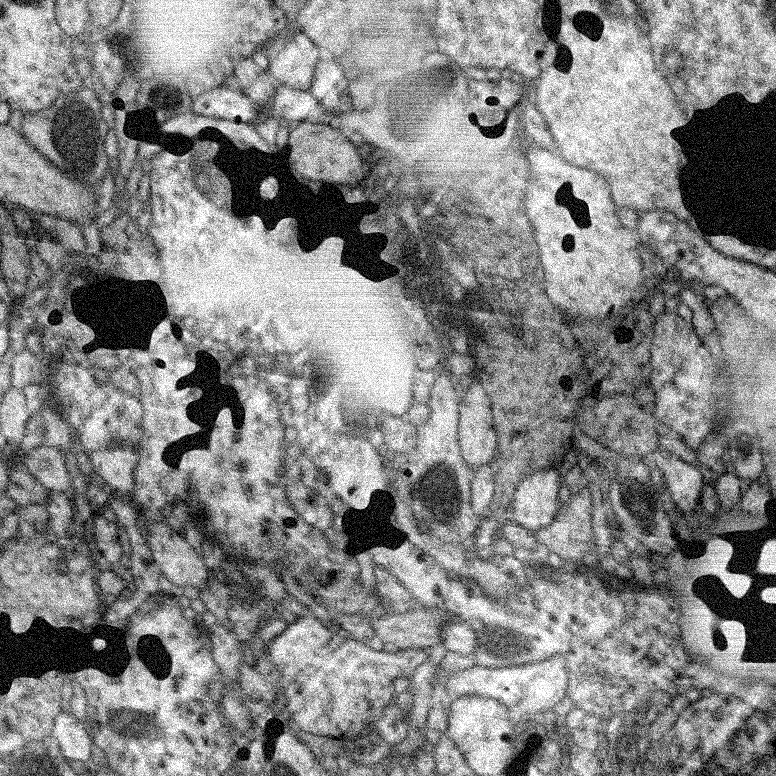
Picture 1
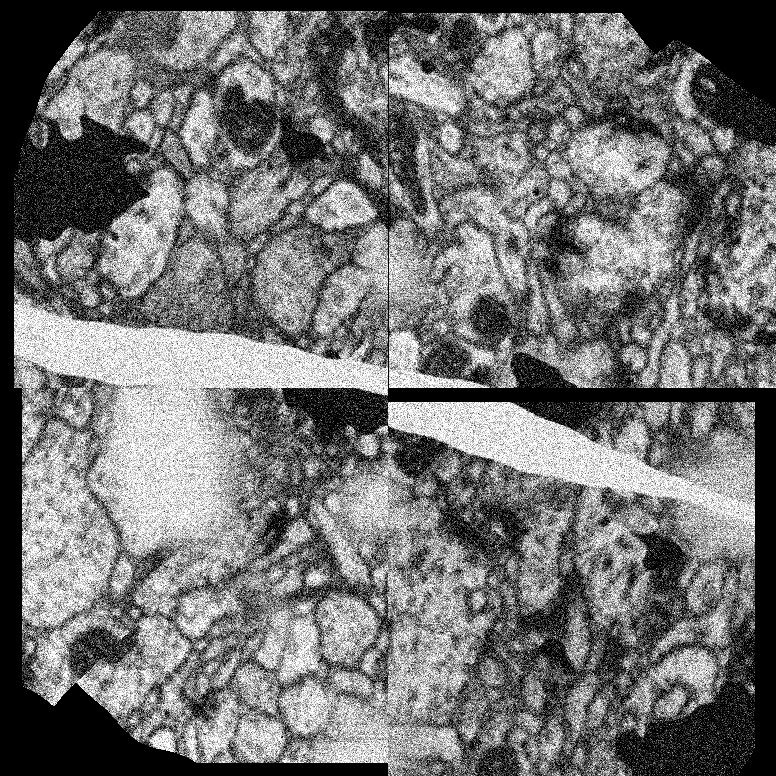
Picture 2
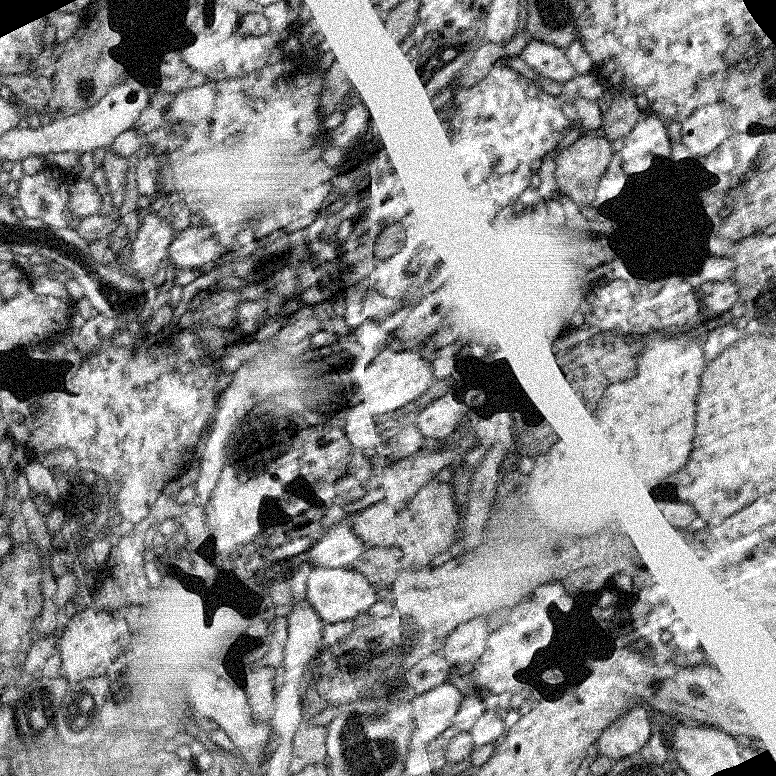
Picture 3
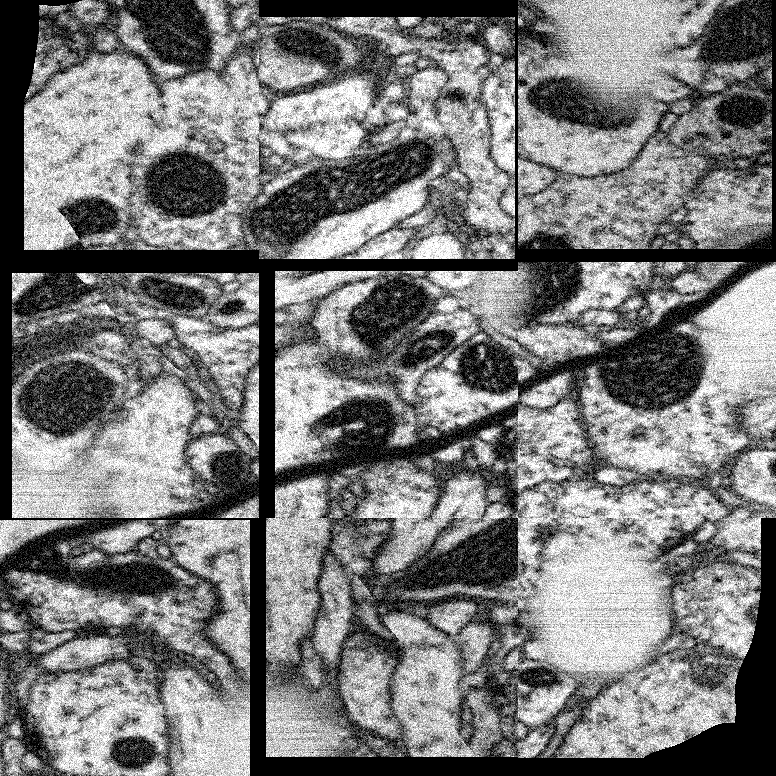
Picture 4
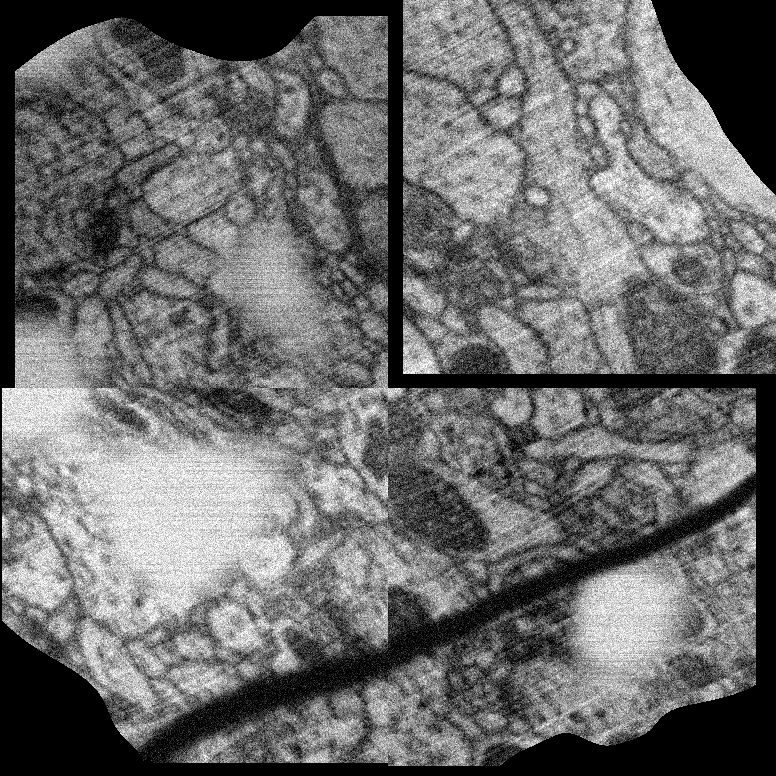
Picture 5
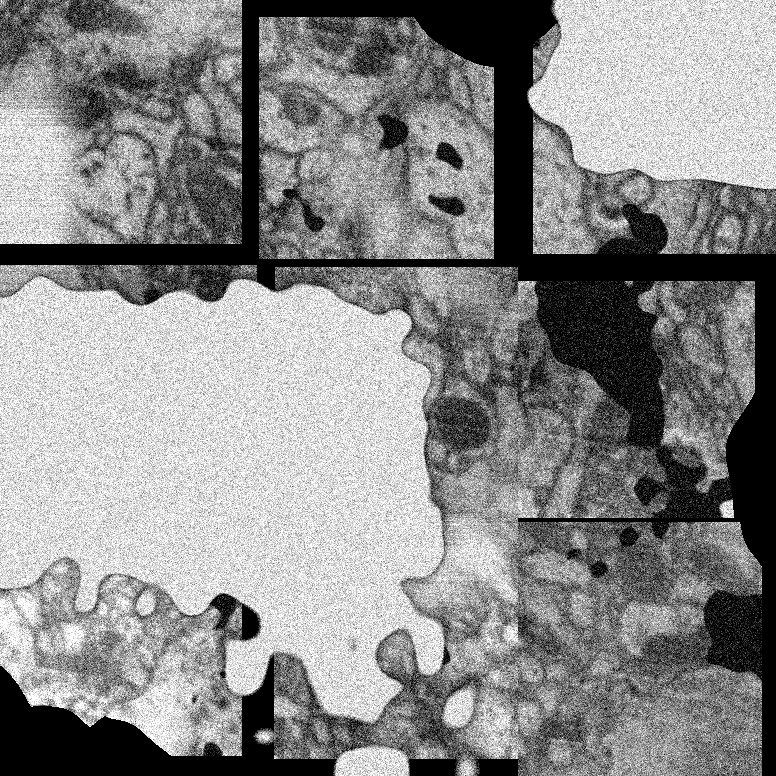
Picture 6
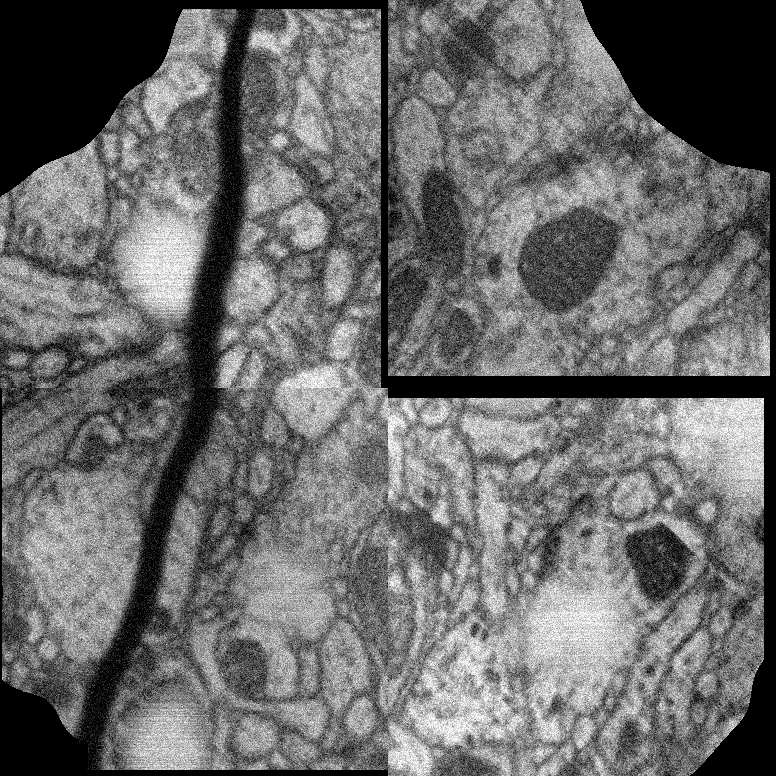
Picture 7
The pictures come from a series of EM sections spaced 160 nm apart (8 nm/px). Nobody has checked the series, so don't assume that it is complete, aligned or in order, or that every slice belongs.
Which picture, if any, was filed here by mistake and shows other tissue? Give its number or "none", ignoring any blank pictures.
4

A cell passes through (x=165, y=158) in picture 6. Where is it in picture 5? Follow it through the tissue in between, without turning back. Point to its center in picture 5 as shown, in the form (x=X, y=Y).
(x=114, y=280)

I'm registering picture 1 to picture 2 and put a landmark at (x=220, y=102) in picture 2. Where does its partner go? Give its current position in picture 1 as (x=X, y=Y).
(x=695, y=524)

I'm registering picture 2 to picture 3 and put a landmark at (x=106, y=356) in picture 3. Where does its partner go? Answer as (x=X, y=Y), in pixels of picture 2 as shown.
(x=667, y=282)

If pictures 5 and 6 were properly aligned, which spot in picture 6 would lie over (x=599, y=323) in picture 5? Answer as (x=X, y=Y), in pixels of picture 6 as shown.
(x=573, y=449)

